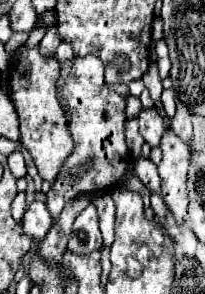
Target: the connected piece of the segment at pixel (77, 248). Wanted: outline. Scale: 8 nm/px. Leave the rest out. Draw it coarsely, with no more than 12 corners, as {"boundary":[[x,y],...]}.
{"boundary":[[90,203],[74,221],[68,251],[88,255],[102,247],[98,213]]}

